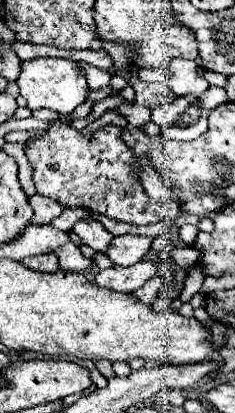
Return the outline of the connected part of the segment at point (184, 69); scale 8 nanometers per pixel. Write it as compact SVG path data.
M173 58L169 62L169 72L171 72L171 88L177 96L193 94L201 96L207 90L207 80L197 76L197 62L185 60L185 58Z

